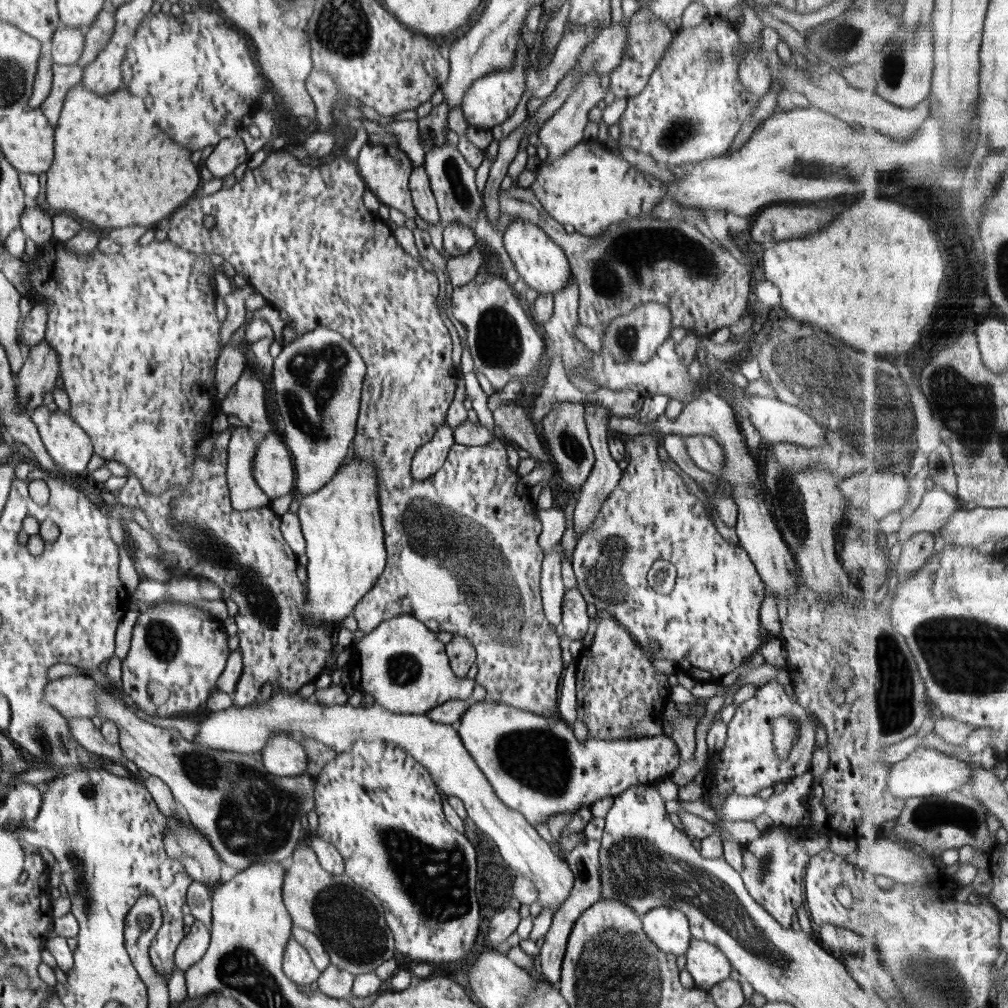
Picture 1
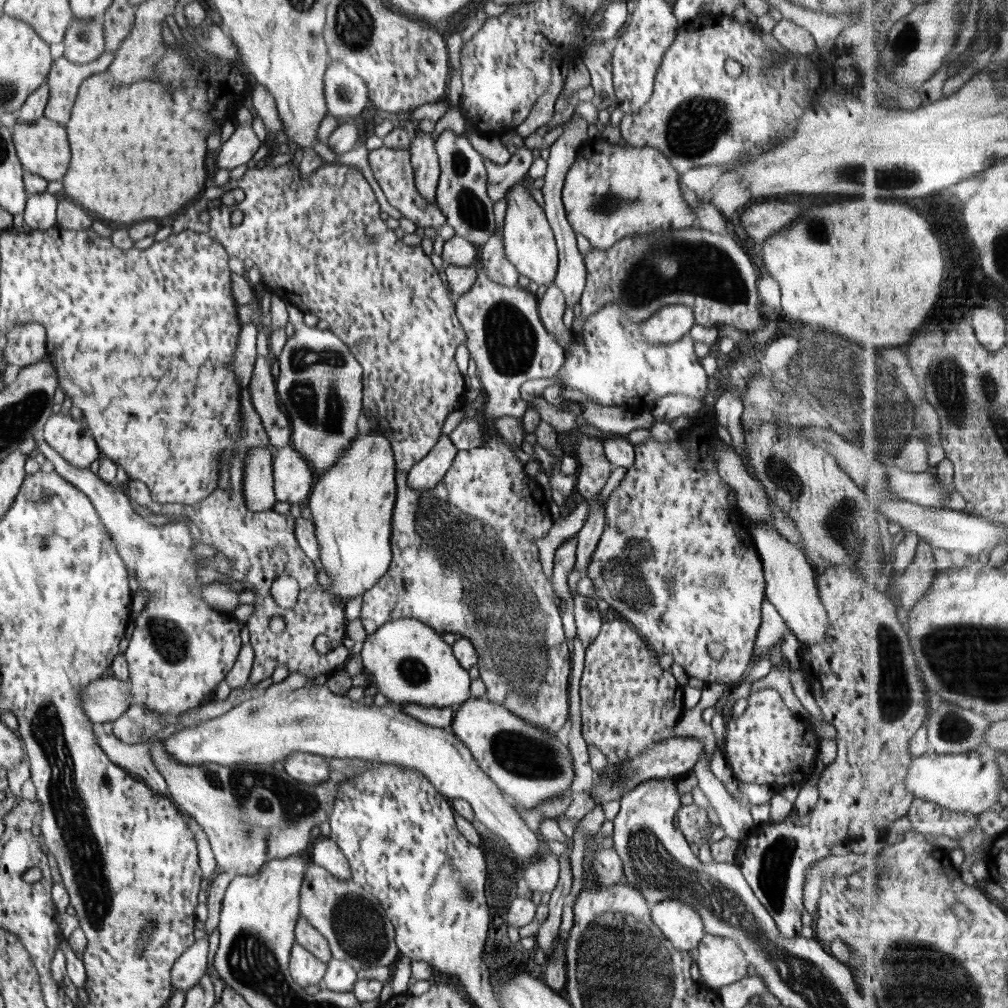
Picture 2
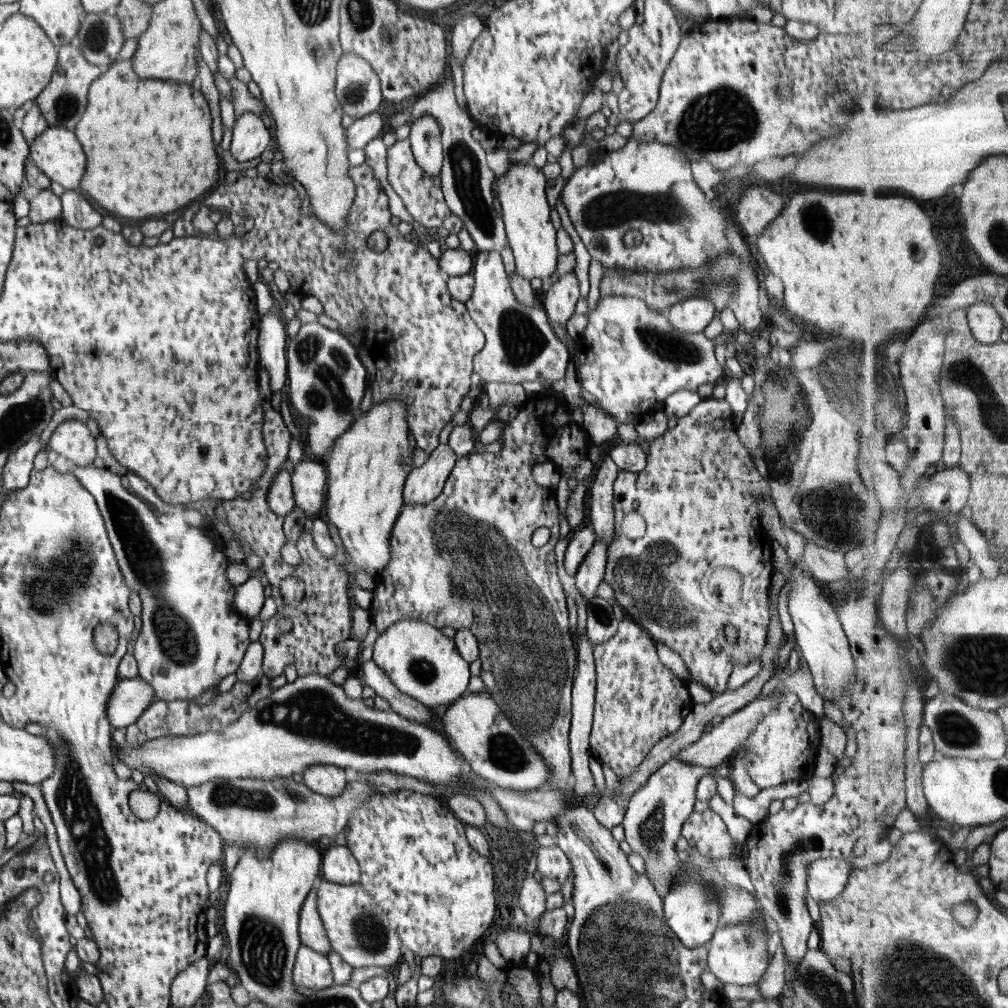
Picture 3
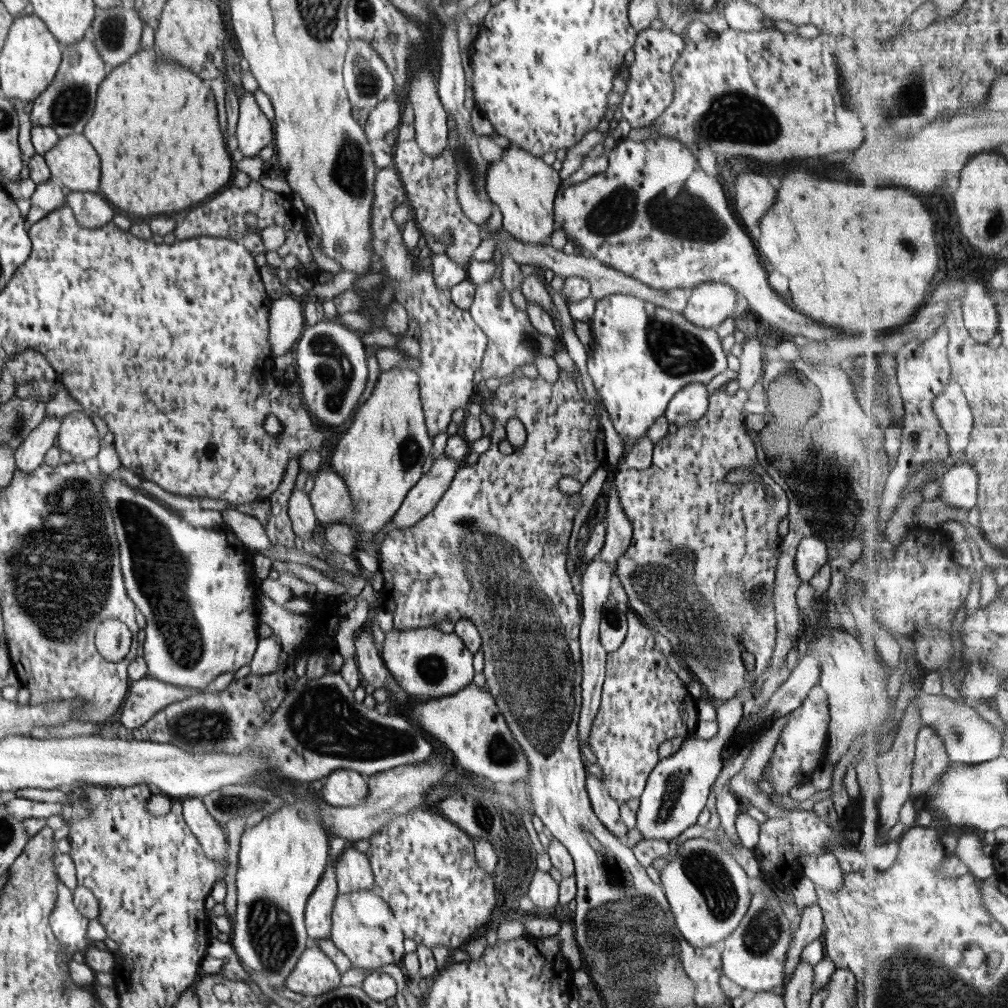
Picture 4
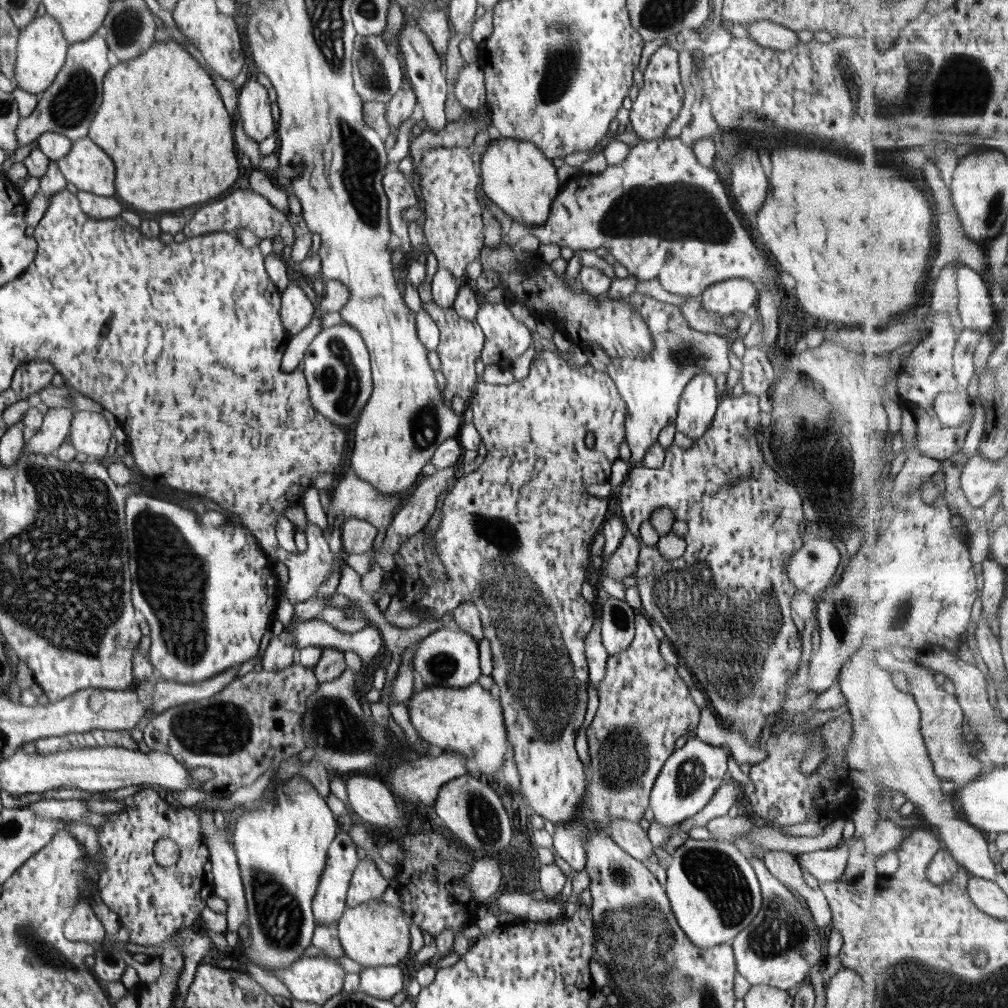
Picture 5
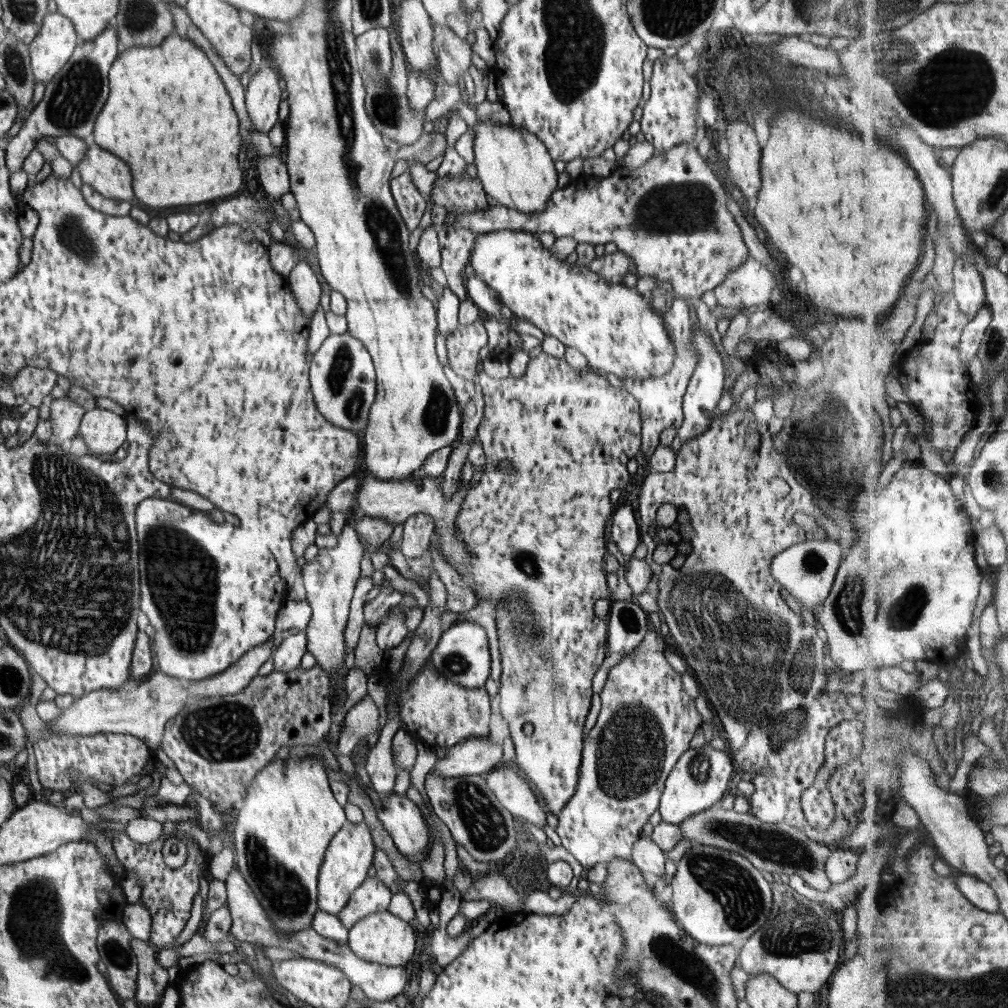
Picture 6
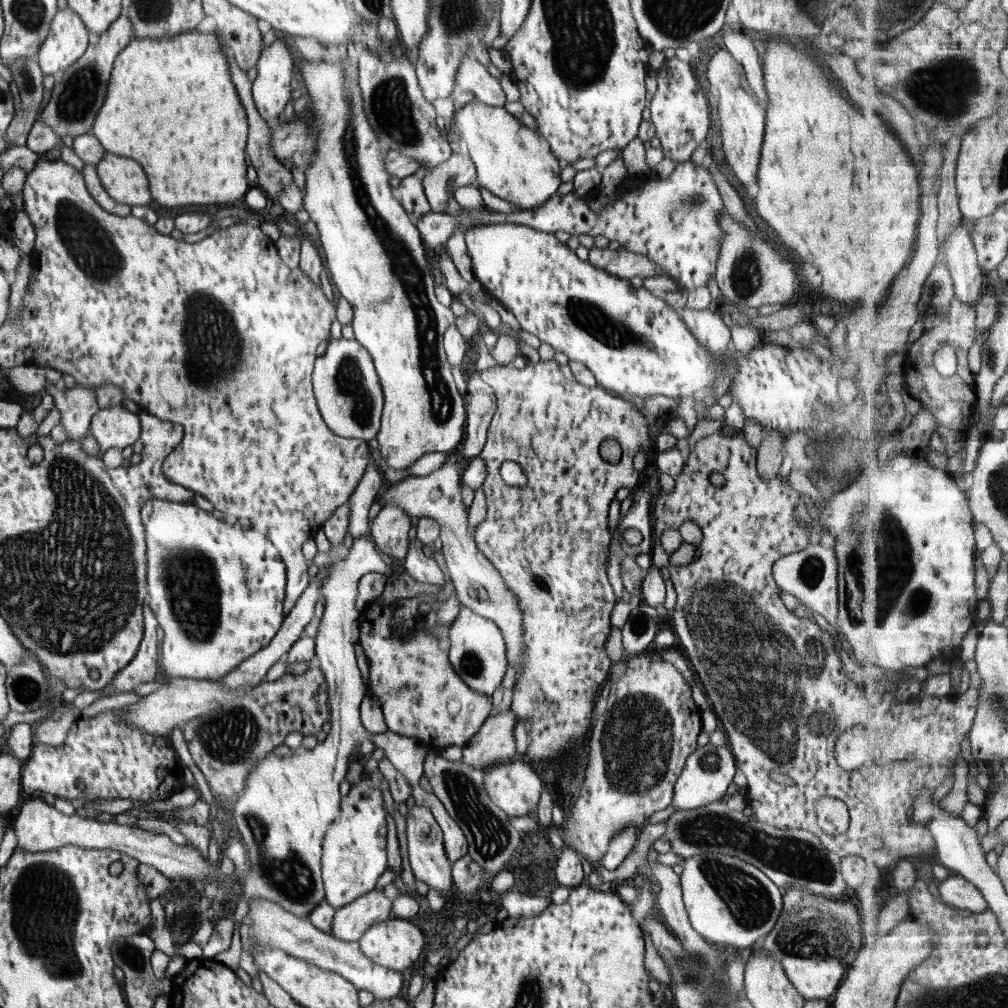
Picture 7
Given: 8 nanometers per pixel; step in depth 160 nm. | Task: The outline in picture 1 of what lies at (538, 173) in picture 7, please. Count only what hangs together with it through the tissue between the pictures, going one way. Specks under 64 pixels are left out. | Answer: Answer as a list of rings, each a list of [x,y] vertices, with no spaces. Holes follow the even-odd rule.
[[[515,217],[503,233],[502,240],[508,256],[514,263],[520,279],[528,287],[534,288],[540,295],[553,295],[569,283],[572,273],[566,253],[560,245],[548,237],[543,228]]]

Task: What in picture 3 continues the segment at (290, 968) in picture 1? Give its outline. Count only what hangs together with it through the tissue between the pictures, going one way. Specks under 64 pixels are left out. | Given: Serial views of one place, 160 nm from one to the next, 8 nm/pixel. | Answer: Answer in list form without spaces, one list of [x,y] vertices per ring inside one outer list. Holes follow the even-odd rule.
[[[300,946],[293,964],[293,982],[297,987],[309,988],[316,993],[332,987],[332,967],[327,956]]]

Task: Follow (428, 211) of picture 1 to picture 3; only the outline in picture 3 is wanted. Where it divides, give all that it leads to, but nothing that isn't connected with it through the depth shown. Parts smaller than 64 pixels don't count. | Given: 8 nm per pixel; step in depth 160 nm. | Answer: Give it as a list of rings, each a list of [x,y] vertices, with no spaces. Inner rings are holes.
[[[423,114],[411,125],[408,142],[415,161],[431,177],[438,177],[443,167],[443,144],[441,127],[431,114]]]

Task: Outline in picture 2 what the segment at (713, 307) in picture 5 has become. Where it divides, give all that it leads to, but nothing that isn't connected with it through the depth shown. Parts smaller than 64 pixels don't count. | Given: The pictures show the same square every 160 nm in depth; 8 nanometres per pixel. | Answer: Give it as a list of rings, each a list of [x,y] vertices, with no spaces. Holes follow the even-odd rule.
[[[669,304],[639,323],[639,332],[648,343],[675,343],[684,335],[688,335],[694,325],[692,308]]]

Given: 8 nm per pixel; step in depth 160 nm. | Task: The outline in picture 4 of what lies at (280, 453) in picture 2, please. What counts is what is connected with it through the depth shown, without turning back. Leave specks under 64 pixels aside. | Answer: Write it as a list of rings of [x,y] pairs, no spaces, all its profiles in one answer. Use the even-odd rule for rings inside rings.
[[[326,470],[318,471],[314,477],[314,489],[310,492],[309,500],[318,522],[325,525],[348,521],[354,513],[354,506],[344,480]]]

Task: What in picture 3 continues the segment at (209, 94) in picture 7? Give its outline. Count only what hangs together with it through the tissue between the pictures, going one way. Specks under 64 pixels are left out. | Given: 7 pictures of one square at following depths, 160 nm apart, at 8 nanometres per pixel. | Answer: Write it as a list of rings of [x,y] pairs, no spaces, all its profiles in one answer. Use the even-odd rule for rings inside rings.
[[[122,59],[115,61],[111,67],[104,71],[88,89],[86,110],[83,112],[82,118],[76,124],[74,130],[79,143],[83,146],[83,151],[88,156],[88,168],[85,168],[86,174],[83,174],[81,183],[79,184],[81,190],[88,198],[92,198],[98,206],[102,206],[104,210],[122,216],[122,218],[146,218],[146,216],[156,216],[156,214],[170,214],[186,204],[190,204],[192,200],[204,196],[206,192],[212,190],[218,184],[218,156],[214,150],[214,142],[212,142],[212,116],[210,116],[210,108],[208,102],[204,98],[204,102],[196,104],[194,94],[198,92],[196,87],[191,83],[174,82],[172,80],[156,80],[155,78],[143,79],[135,74],[133,64],[130,59]]]

